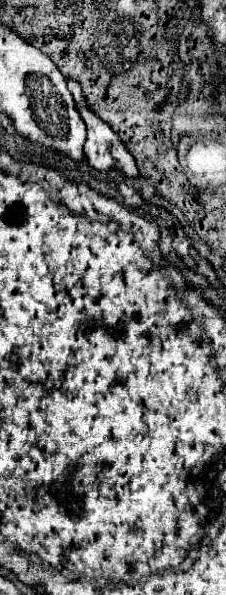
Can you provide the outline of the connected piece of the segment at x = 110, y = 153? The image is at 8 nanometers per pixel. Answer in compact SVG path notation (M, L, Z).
M67 79L67 87L73 93L77 101L77 109L87 125L87 141L85 141L87 163L103 173L117 169L123 177L137 179L139 169L135 165L135 159L123 145L123 141L117 137L117 133L113 133L113 129L105 121L101 121L95 113L91 113L91 109L85 103L85 97L81 95L81 87L77 85L77 81Z

